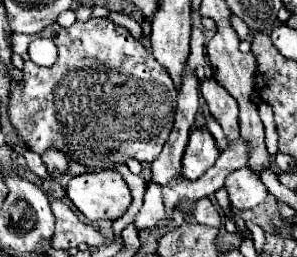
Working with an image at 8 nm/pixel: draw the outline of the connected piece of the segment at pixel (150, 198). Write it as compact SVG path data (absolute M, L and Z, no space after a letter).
M155 182L147 184L147 192L143 198L143 206L137 212L133 226L137 230L145 230L145 228L153 228L157 220L161 220L165 216L165 206L161 204L161 186Z

